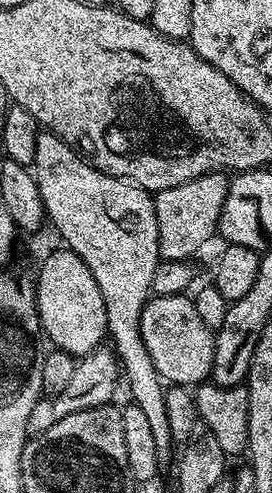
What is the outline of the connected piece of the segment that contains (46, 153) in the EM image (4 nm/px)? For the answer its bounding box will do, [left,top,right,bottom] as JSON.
[32,132,176,464]

